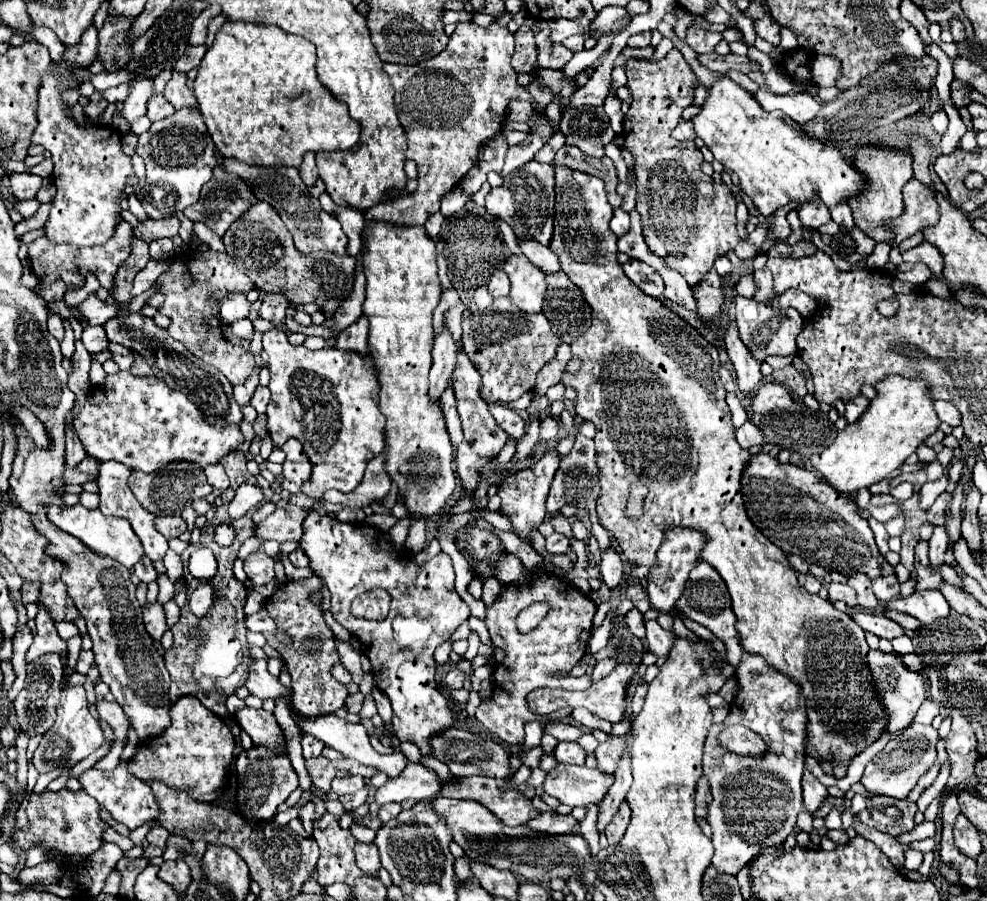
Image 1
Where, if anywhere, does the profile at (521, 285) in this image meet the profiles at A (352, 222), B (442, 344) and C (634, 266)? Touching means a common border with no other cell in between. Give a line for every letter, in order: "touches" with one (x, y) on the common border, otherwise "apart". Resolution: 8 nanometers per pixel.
A: apart
B: apart
C: apart

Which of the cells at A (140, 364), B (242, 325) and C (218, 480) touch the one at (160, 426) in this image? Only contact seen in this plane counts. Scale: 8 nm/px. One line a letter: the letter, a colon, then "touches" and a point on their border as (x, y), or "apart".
A: touches (139, 376)
B: apart
C: touches (210, 463)

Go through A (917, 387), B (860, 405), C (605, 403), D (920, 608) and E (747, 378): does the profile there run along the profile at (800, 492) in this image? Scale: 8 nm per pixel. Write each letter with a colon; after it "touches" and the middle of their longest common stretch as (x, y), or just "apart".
A: touches (829, 484)
B: apart
C: touches (748, 516)
D: touches (890, 600)
E: apart

